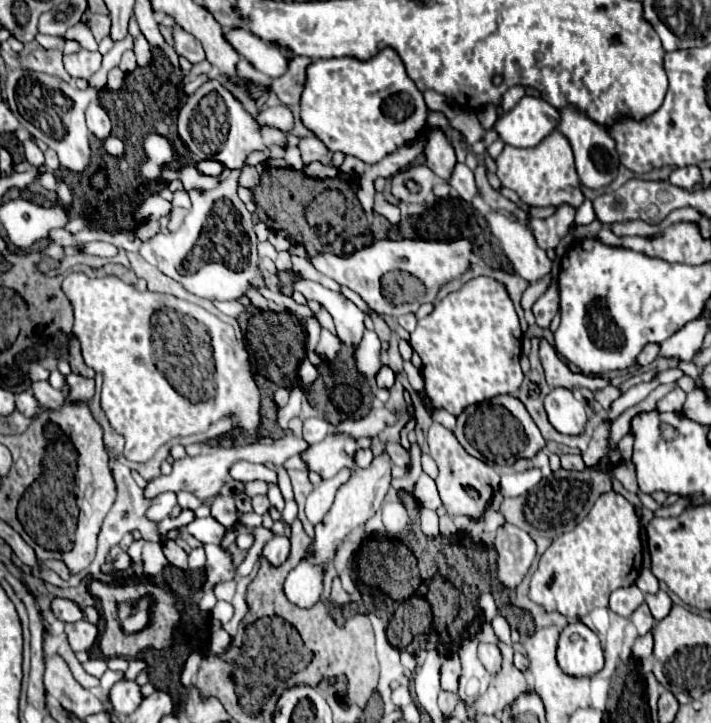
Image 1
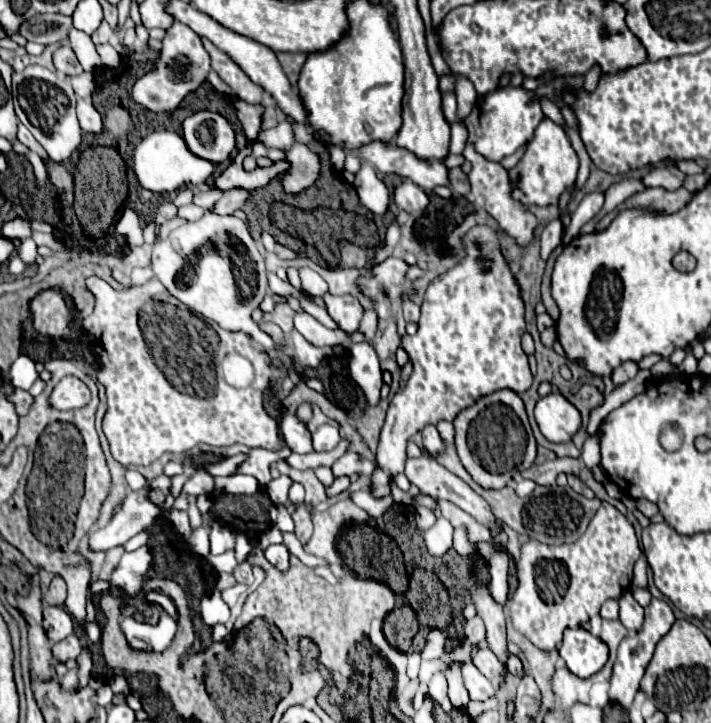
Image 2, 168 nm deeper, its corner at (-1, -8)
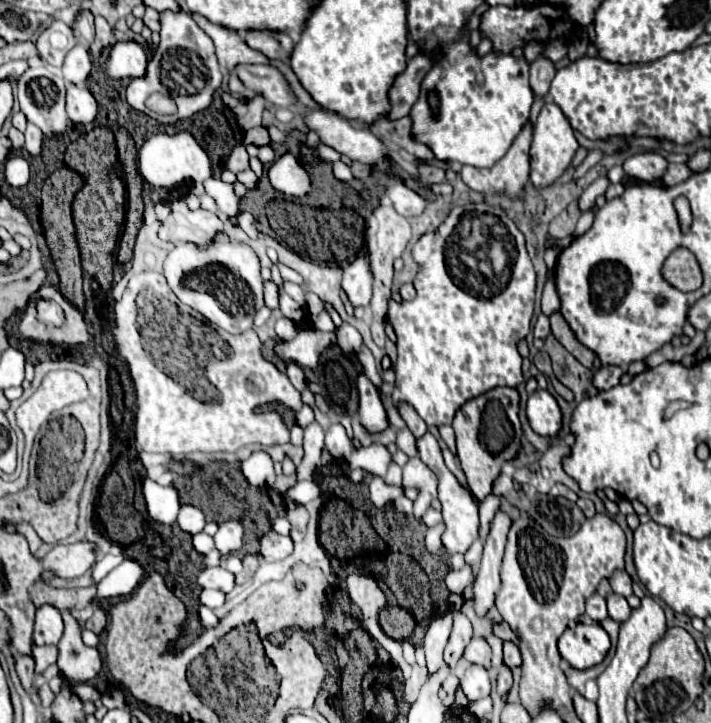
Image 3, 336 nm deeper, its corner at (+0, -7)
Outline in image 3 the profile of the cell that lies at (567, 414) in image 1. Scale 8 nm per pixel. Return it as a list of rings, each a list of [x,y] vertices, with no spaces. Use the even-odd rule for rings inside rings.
[[[535,390],[527,400],[527,420],[539,436],[555,436],[561,428],[561,410],[547,390]]]

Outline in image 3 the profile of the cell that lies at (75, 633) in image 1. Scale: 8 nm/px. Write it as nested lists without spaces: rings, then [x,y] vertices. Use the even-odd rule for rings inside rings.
[[[35,646],[31,656],[35,660],[35,672],[41,674],[41,670],[57,662],[57,646]]]

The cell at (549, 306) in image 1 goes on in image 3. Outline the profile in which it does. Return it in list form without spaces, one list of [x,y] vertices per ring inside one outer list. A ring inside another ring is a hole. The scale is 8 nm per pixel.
[[[541,313],[532,332],[535,339],[545,339],[551,332],[549,318]]]

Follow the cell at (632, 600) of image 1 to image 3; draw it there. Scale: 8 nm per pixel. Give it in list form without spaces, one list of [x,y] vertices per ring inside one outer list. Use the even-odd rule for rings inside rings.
[[[593,594],[591,598],[587,598],[585,614],[591,616],[593,620],[597,620],[597,622],[607,618],[607,606],[605,606],[605,602],[603,602],[603,598],[599,594]]]

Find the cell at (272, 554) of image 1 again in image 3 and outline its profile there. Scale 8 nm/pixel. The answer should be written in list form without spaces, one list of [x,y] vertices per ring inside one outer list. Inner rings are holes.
[[[269,530],[261,538],[261,556],[265,560],[285,560],[293,552],[293,542],[289,536],[281,536]]]

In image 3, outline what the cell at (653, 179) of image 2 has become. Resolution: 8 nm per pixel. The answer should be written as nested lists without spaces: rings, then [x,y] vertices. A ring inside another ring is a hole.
[[[657,152],[633,154],[623,162],[623,170],[643,182],[657,182],[667,168],[667,160]]]

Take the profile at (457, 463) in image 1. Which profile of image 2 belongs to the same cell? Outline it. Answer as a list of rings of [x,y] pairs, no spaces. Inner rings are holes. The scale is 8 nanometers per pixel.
[[[432,425],[432,427],[424,427],[422,429],[422,439],[424,439],[424,449],[430,453],[430,455],[440,455],[444,453],[446,445],[438,433],[438,429]]]

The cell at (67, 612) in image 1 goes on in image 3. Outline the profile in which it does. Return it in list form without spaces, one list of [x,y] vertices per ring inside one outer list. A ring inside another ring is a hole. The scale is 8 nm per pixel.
[[[41,606],[35,616],[35,628],[33,628],[33,644],[45,646],[45,644],[57,644],[63,634],[63,618],[59,610],[53,606]]]

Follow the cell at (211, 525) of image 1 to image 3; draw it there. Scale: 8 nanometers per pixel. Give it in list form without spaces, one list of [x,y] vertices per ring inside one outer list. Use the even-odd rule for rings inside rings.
[[[239,518],[219,524],[219,530],[215,534],[215,548],[221,554],[231,554],[239,550],[241,544],[243,544],[243,522]]]

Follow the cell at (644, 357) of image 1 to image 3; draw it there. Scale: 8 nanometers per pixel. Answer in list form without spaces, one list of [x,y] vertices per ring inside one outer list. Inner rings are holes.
[[[601,366],[601,368],[593,374],[591,382],[593,382],[593,386],[595,386],[597,390],[609,390],[609,388],[613,388],[613,386],[619,384],[621,374],[623,374],[623,370],[621,370],[619,366]]]

